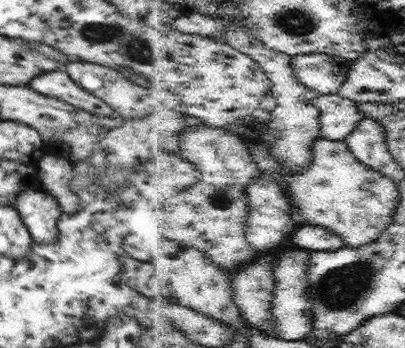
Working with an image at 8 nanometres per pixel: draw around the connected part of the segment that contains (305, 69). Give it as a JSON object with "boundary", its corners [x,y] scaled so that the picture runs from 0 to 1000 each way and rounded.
{"boundary":[[[805,149],[726,164],[731,213],[746,241],[795,273],[842,264],[872,181],[864,170]]]}

